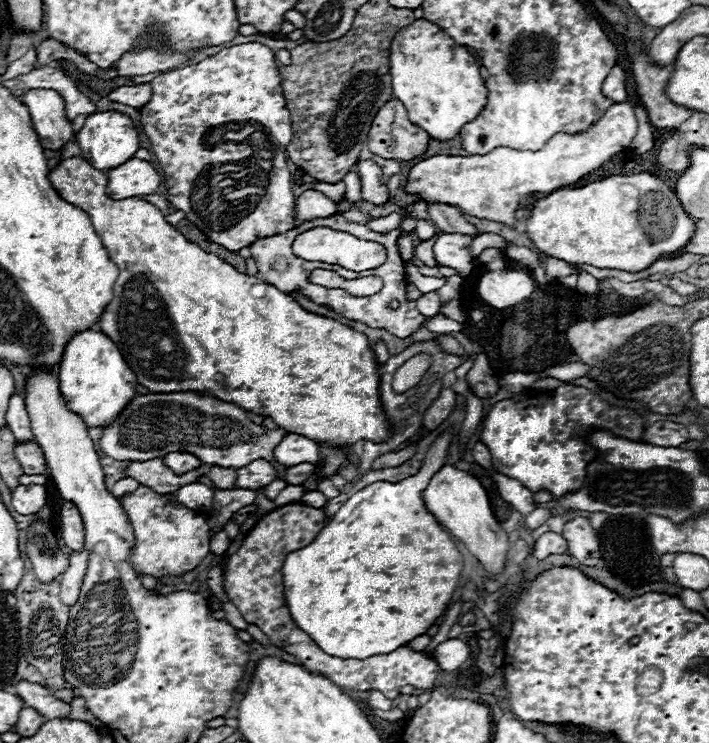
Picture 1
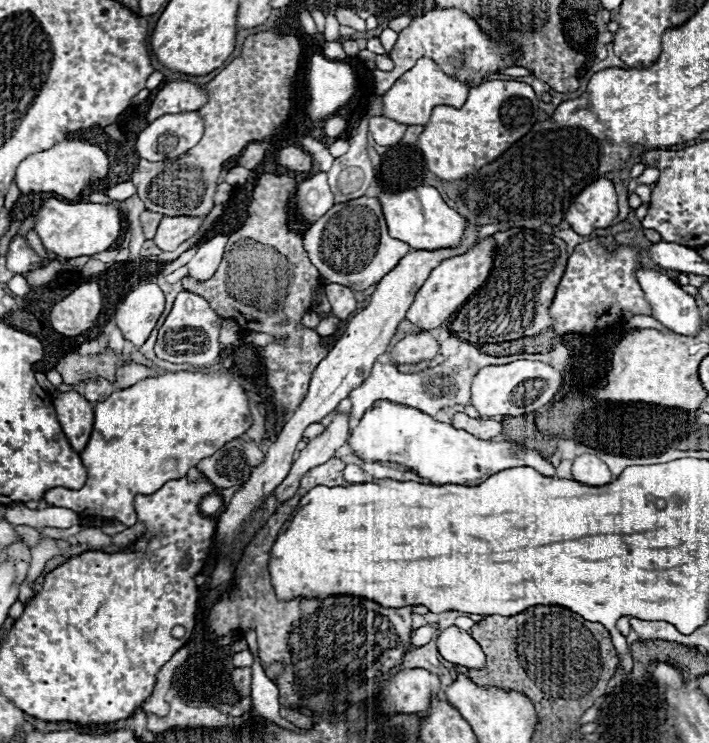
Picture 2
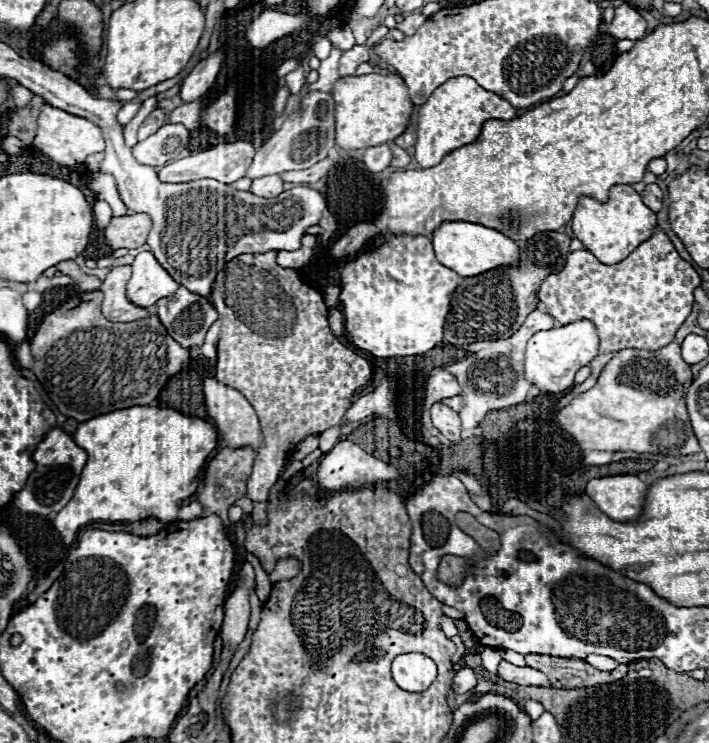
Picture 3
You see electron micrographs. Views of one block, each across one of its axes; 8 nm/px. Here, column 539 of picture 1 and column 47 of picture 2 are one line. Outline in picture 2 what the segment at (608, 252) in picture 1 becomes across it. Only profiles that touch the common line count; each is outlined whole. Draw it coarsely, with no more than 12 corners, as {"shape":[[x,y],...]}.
{"shape":[[50,198],[36,214],[44,248],[62,258],[108,250],[114,204]]}

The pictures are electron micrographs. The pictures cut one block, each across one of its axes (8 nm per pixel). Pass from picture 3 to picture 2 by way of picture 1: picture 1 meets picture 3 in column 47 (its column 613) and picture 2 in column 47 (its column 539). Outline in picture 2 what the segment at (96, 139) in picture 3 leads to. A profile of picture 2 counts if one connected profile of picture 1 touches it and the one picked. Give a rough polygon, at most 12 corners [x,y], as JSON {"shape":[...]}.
{"shape":[[66,140],[16,170],[22,194],[78,200],[108,174],[106,154]]}

